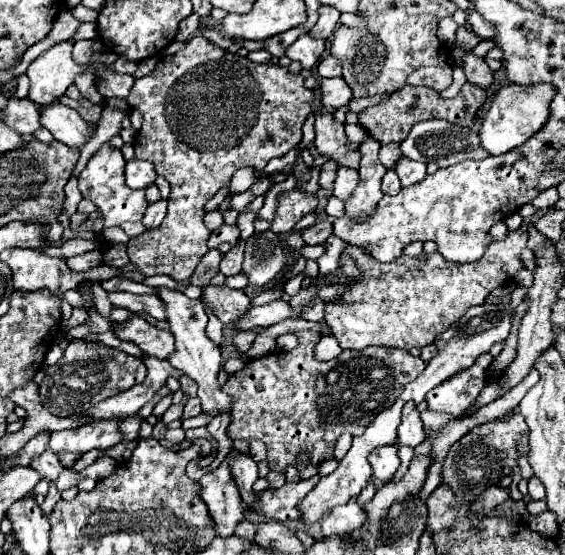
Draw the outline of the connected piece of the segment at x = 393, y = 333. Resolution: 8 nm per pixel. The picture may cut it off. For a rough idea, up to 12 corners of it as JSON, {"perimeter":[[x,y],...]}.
{"perimeter":[[528,233],[474,263],[380,263],[328,303],[342,349],[430,345],[520,269]]}

